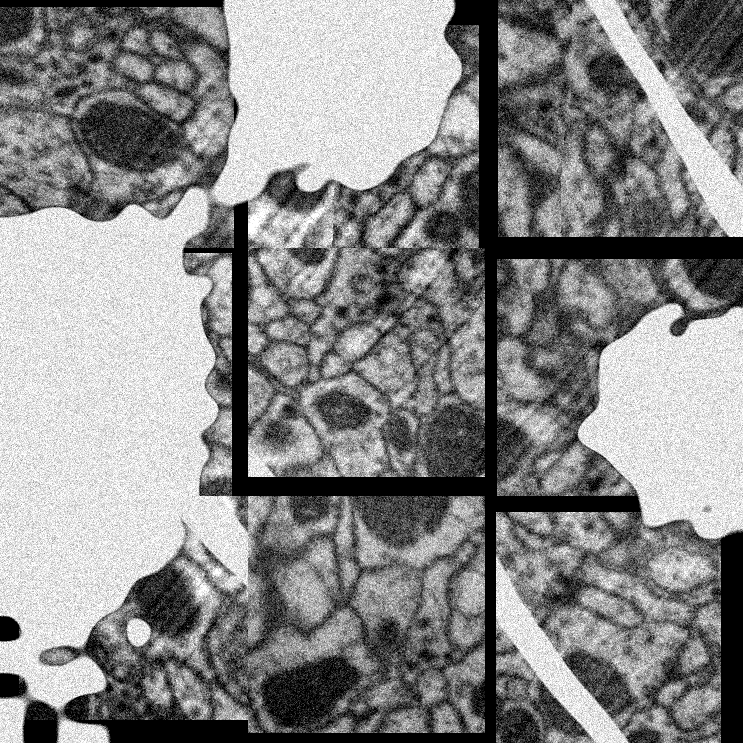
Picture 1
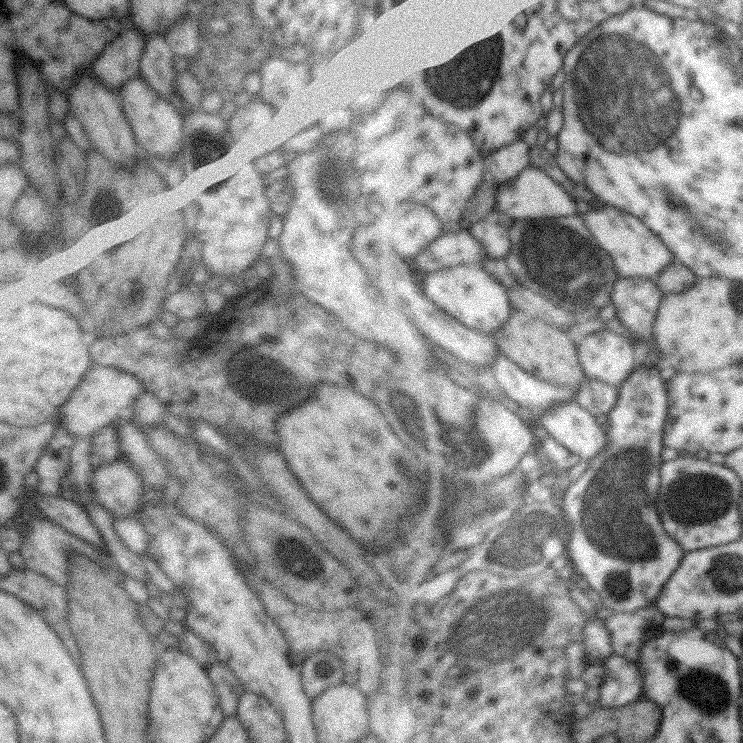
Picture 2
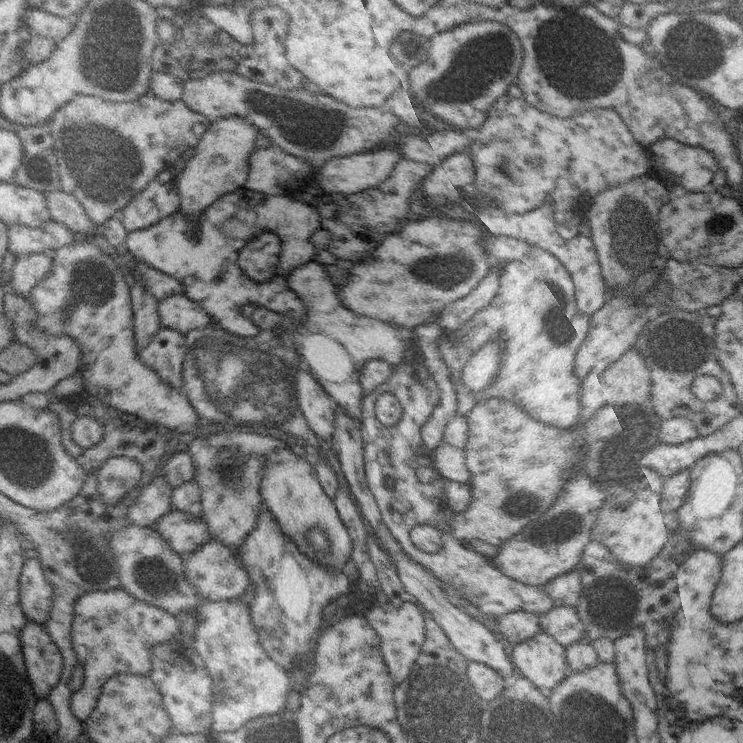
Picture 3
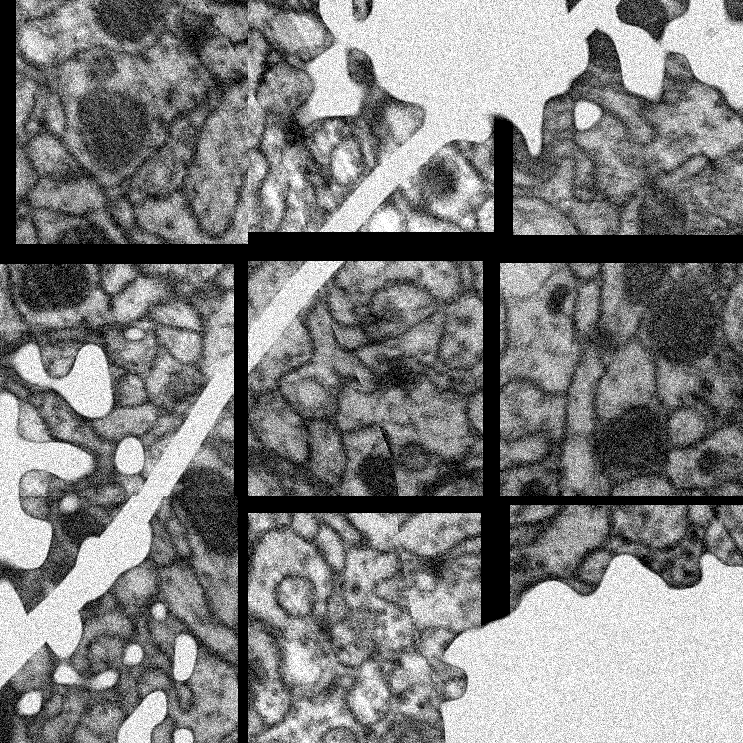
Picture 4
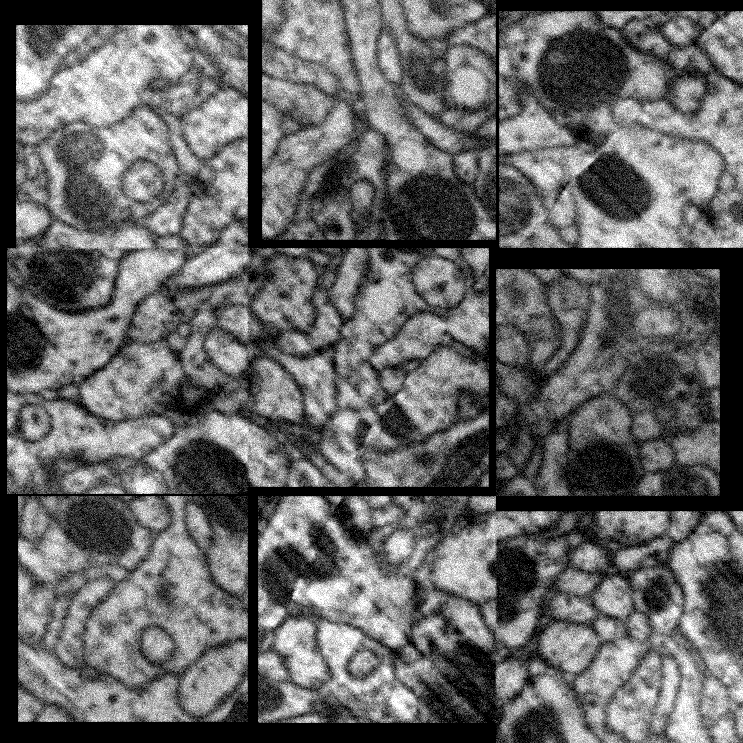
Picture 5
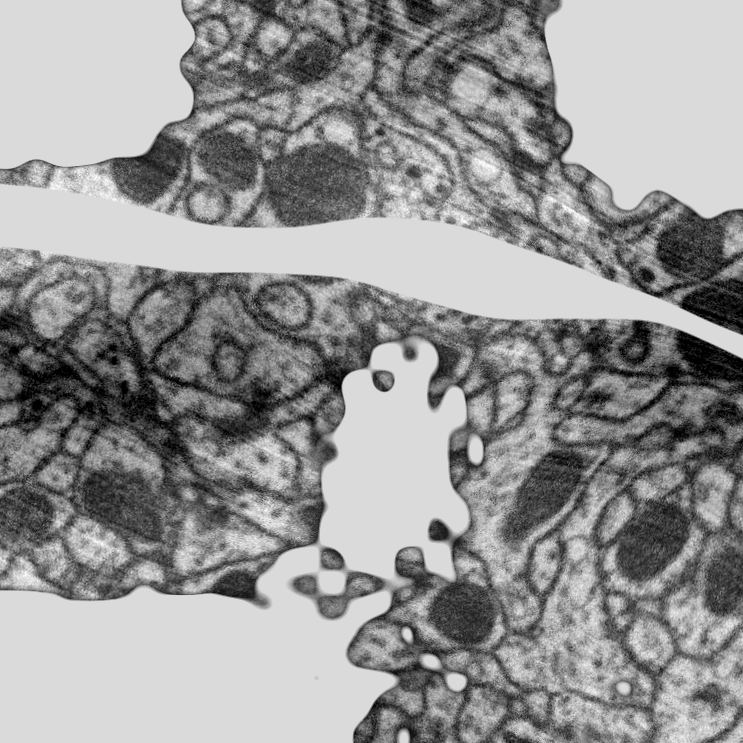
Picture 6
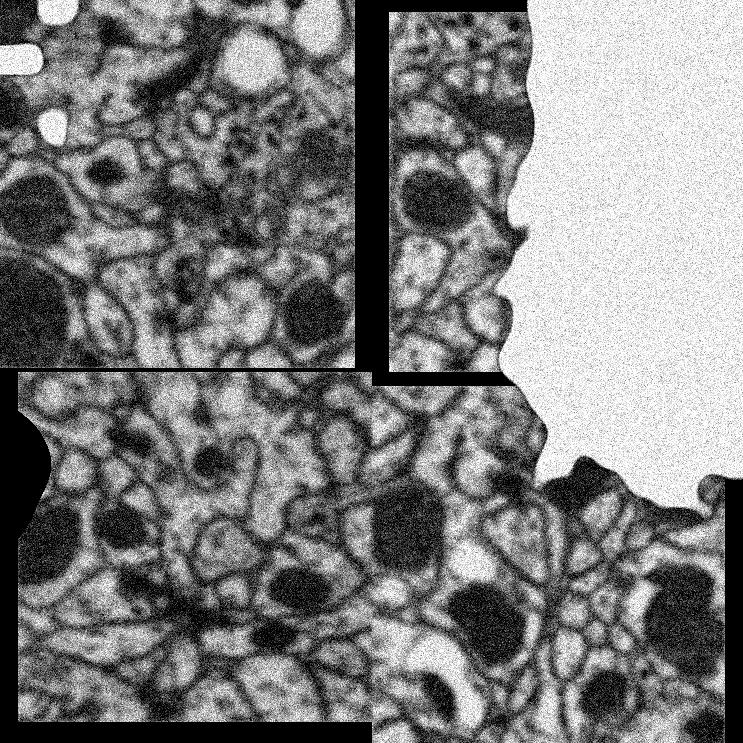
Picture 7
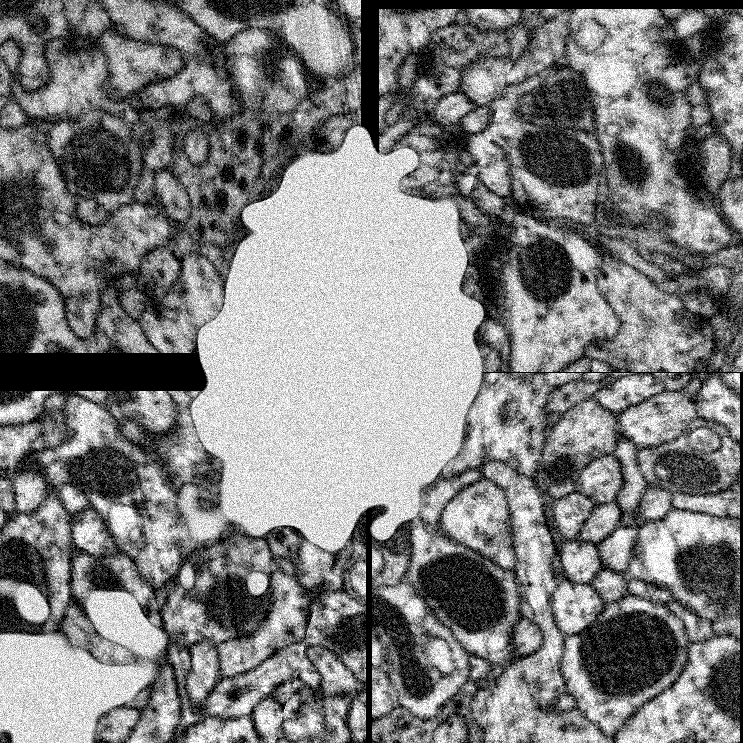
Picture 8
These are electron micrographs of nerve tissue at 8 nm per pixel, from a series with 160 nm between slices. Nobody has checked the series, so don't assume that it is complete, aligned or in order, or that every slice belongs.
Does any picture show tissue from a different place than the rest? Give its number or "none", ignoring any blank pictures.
2

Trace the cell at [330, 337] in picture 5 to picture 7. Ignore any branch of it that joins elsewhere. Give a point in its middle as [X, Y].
[313, 310]

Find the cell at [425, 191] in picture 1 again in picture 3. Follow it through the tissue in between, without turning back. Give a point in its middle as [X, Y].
[460, 171]

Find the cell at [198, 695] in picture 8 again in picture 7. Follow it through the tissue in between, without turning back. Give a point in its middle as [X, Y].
[234, 589]

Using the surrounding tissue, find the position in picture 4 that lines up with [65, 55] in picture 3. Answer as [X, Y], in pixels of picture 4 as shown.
[85, 12]

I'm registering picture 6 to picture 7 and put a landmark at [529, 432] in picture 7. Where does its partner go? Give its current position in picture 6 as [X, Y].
[190, 472]

